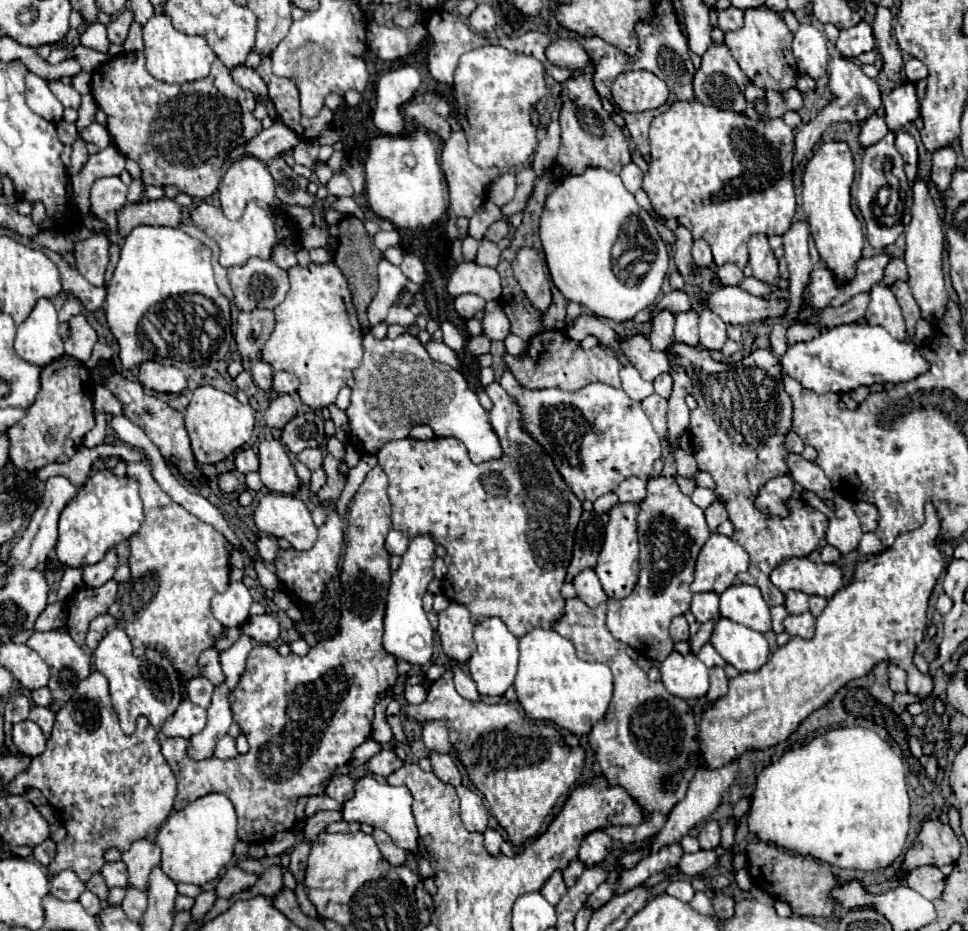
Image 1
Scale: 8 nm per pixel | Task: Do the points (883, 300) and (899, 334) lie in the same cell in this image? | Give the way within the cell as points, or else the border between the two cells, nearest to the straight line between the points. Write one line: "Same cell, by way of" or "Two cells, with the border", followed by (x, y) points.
Same cell, by way of (896, 316)

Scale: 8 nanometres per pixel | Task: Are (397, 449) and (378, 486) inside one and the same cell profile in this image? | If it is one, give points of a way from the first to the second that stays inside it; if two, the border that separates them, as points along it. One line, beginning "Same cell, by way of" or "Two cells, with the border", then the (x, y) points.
Two cells, with the border (377, 465), (380, 465), (382, 467), (382, 470), (384, 470), (384, 472), (386, 472), (386, 474), (388, 475), (388, 496), (391, 504), (392, 529)

